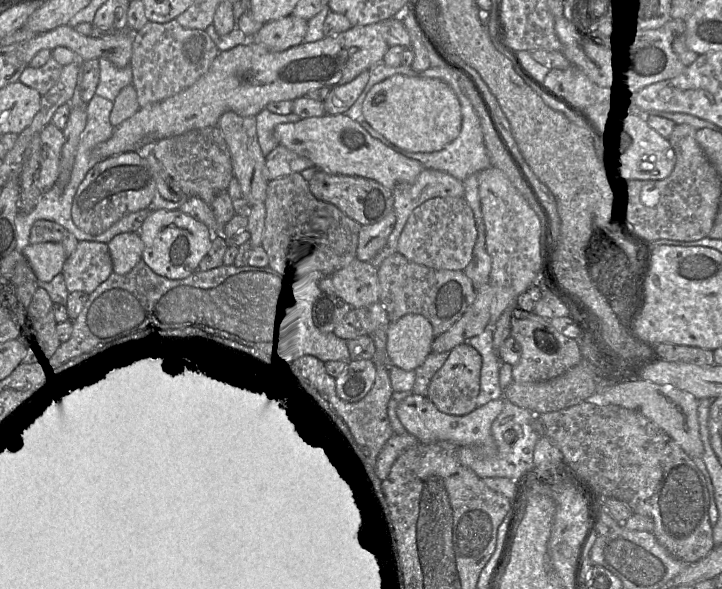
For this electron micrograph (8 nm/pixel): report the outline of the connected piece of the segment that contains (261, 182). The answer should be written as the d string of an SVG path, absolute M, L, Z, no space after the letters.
M226 112L219 118L217 127L228 145L233 175L240 184L247 204L251 206L264 202L268 188L266 156L258 141L256 117L242 117L235 112Z

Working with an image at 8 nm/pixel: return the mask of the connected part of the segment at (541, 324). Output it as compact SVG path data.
M515 308L510 320L510 336L521 347L521 356L517 364L512 366L514 382L542 382L560 376L568 369L579 364L582 360L578 340L568 338L558 332L550 320L534 313Z

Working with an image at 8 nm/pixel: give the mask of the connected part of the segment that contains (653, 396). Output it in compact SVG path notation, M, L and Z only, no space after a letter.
M640 378L605 387L600 380L596 392L586 402L613 404L638 411L664 430L690 457L702 458L704 446L699 431L698 399L689 392Z

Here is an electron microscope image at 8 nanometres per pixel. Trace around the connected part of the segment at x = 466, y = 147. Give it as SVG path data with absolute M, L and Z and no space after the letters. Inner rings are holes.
M443 65L441 67L430 67L421 73L422 76L437 78L447 83L454 92L460 106L461 128L458 136L444 148L435 152L410 152L393 145L393 150L400 153L413 161L418 161L425 169L433 169L444 172L455 178L467 176L476 167L488 167L489 164L487 151L483 141L483 133L480 126L479 118L475 113L474 107L466 95L462 92L457 74L447 69Z

